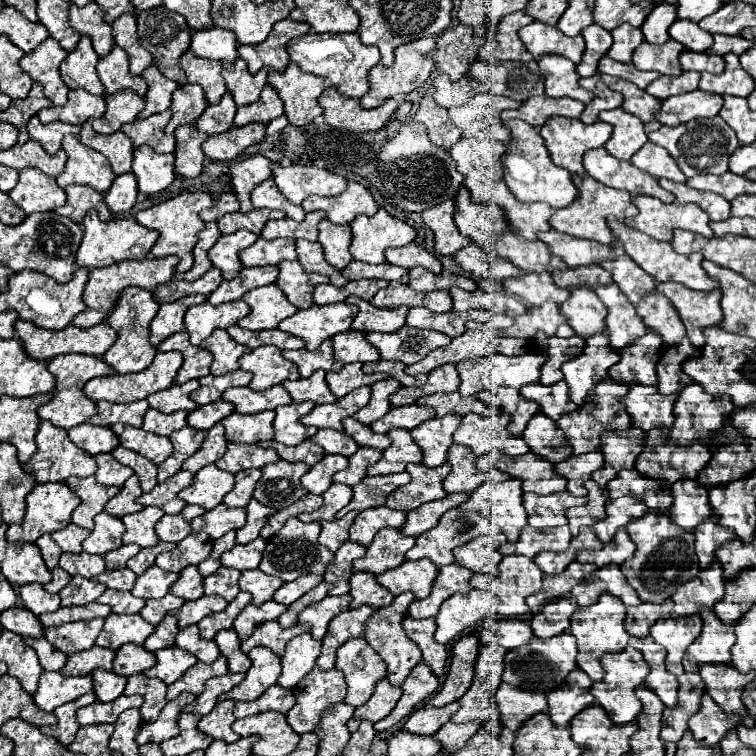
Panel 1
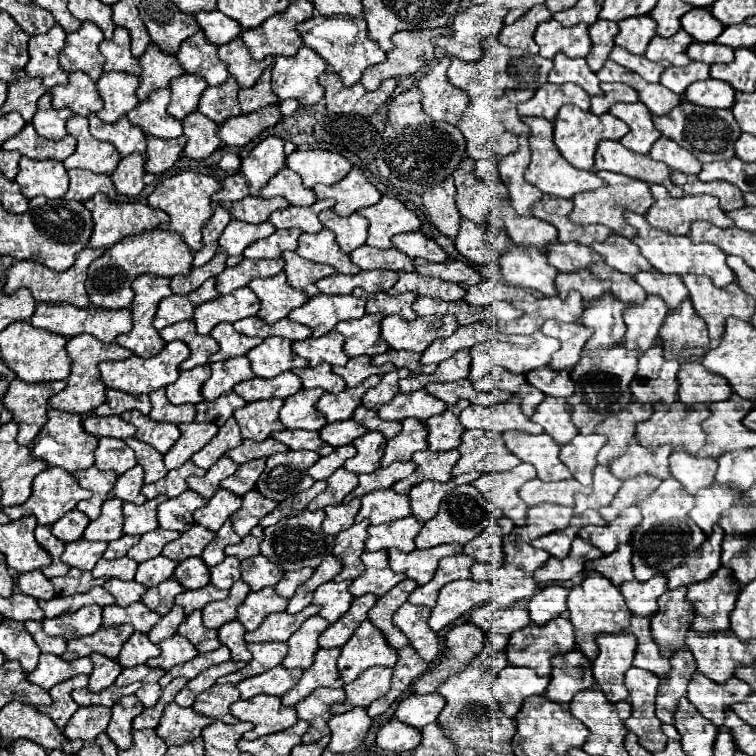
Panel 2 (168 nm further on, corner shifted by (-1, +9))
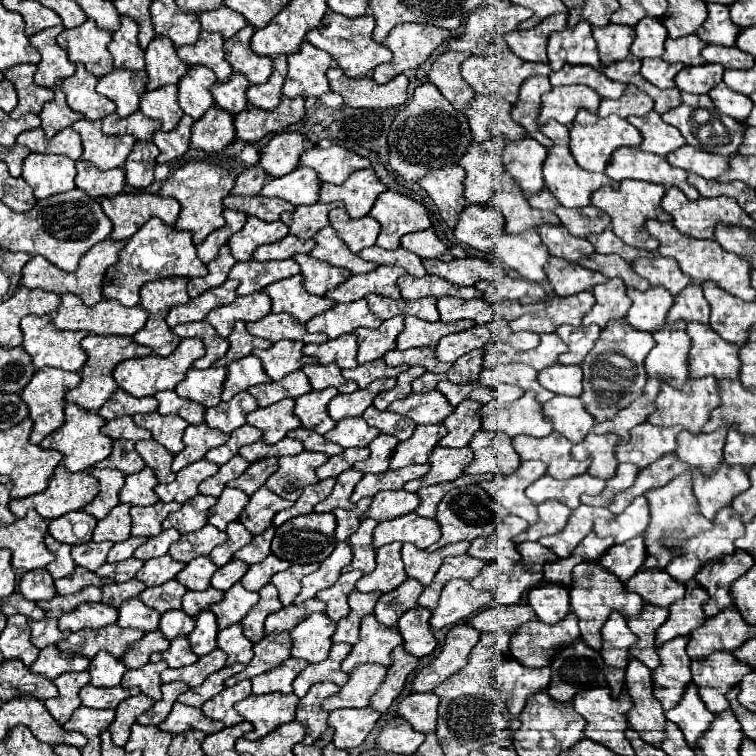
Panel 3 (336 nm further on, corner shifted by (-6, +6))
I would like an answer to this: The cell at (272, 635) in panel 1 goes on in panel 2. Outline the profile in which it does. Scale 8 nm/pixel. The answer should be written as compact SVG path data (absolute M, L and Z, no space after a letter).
M309 605L295 615L291 615L287 611L271 613L263 619L259 629L245 633L245 641L247 643L257 643L257 641L281 641L281 643L285 643L301 627L301 623L305 619L309 619L311 615L317 615L319 609L321 607L317 607L317 605Z

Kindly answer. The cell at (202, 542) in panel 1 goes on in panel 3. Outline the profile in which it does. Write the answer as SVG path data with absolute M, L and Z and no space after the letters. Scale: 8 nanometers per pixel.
M206 524L204 528L190 532L190 534L182 534L178 542L174 542L168 550L168 554L178 560L178 562L190 562L192 558L198 556L208 556L210 550L222 542L226 542L226 532L214 528L212 524Z

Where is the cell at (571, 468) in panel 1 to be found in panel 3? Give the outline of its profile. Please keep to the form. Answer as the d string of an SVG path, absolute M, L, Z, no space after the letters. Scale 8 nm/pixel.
M590 432L580 444L572 446L572 456L576 460L586 460L590 456L592 464L590 464L588 472L602 480L608 480L616 474L616 468L618 468L616 444L618 444L616 434L598 436L598 434Z

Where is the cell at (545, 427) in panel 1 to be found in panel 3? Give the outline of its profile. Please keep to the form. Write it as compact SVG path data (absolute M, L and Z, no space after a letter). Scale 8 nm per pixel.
M554 396L544 404L544 414L550 418L554 430L566 436L572 444L582 442L594 426L594 418L586 412L582 400L572 396Z

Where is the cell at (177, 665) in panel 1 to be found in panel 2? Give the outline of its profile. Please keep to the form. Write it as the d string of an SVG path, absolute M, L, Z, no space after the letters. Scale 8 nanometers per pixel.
M173 635L173 637L165 639L159 647L161 647L161 655L155 659L149 659L147 665L161 667L163 671L169 671L173 665L191 661L193 657L199 655L199 651L193 647L193 643L181 635Z

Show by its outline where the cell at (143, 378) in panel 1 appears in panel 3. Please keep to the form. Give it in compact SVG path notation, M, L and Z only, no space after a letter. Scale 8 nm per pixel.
M198 338L182 340L180 346L166 358L162 356L146 356L138 360L124 360L116 366L114 378L122 390L126 390L132 396L154 396L160 390L174 390L176 384L186 376L188 368L194 364L194 360L204 356L204 344Z

